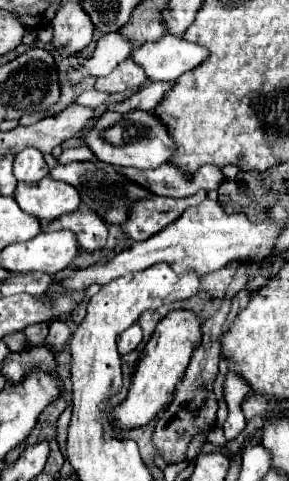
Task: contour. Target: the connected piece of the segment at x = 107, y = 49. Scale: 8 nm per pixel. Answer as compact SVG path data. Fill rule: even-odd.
M106 33L98 41L94 53L88 59L84 59L80 67L70 69L68 73L70 85L78 85L86 75L92 75L92 77L108 75L122 59L130 55L128 43L130 39L126 39L122 33Z

